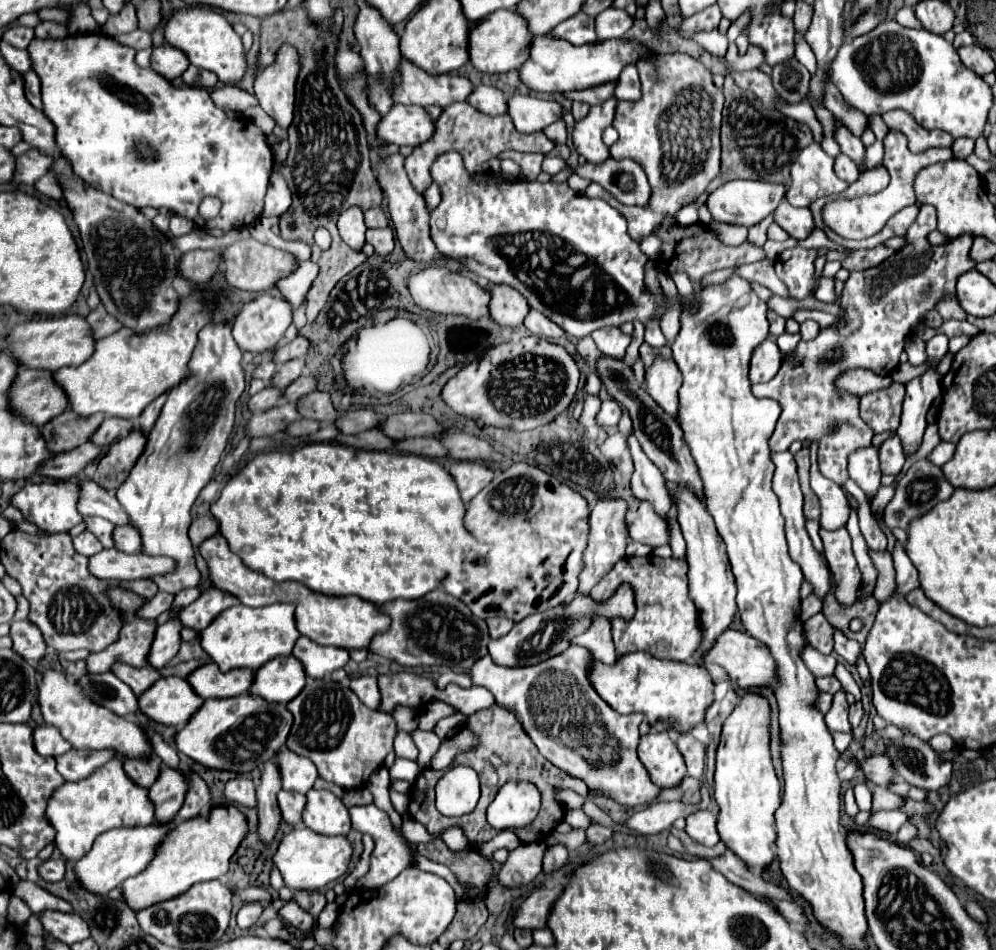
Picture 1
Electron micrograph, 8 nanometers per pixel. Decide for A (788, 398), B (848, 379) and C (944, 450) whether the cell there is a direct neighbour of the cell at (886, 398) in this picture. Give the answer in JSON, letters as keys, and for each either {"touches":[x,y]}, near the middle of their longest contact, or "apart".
{"A":{"touches":[868,426]},"B":{"touches":[877,389]},"C":"apart"}

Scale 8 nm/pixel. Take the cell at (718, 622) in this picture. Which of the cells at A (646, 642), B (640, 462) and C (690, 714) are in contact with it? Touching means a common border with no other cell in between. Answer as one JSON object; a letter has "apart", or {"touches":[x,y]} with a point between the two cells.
{"A":{"touches":[696,609]},"B":{"touches":[667,489]},"C":{"touches":[697,663]}}

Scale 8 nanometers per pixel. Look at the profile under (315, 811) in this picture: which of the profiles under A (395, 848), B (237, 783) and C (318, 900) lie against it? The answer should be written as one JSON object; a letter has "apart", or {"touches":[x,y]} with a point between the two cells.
{"A":{"touches":[349,818]},"B":"apart","C":"apart"}

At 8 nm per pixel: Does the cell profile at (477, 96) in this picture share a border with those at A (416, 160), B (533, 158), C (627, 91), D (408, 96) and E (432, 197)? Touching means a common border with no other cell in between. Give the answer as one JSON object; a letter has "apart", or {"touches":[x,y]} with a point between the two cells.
{"A":{"touches":[482,111]},"B":"apart","C":"apart","D":{"touches":[470,92]},"E":"apart"}

